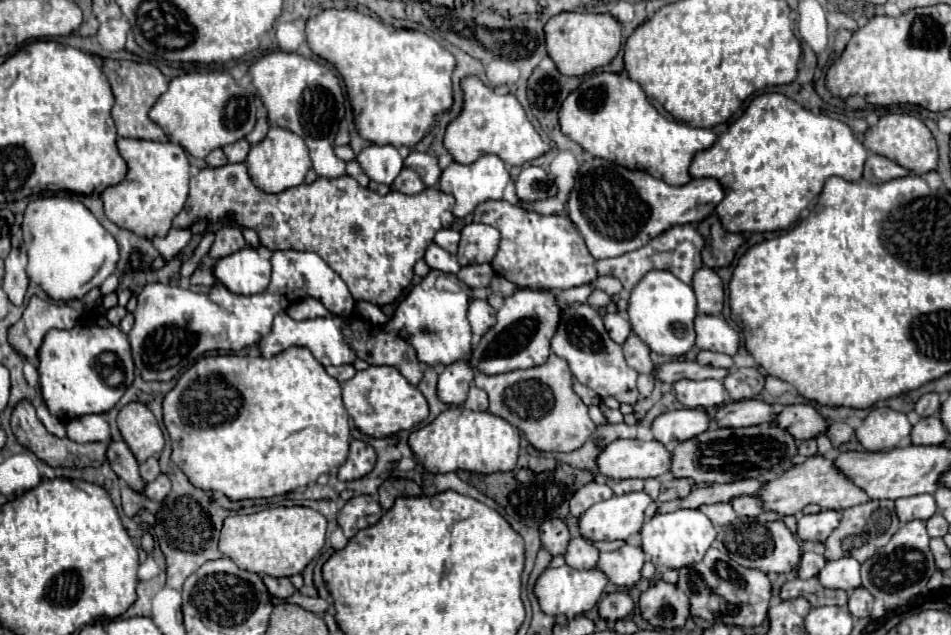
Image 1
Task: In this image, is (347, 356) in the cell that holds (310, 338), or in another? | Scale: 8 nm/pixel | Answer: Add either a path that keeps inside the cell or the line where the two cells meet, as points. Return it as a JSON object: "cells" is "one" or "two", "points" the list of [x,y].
{"cells":"one","points":[[315,337],[342,349]]}

